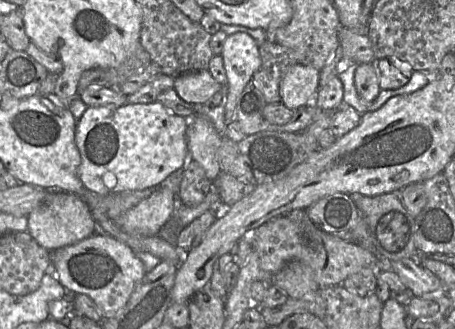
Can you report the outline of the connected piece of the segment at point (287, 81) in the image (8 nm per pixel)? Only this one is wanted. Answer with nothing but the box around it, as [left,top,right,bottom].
[280,65,320,111]

